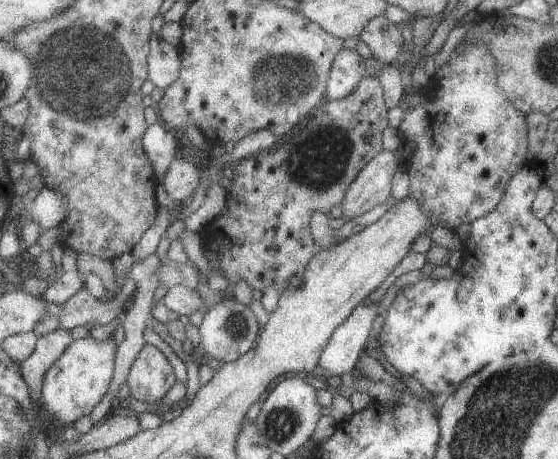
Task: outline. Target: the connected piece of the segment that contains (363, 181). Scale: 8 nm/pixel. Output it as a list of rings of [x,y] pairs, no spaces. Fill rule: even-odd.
[[[382,150],[377,153],[349,185],[340,205],[342,216],[361,216],[375,205],[384,203],[390,197],[393,174],[399,169],[399,161],[393,152]]]

